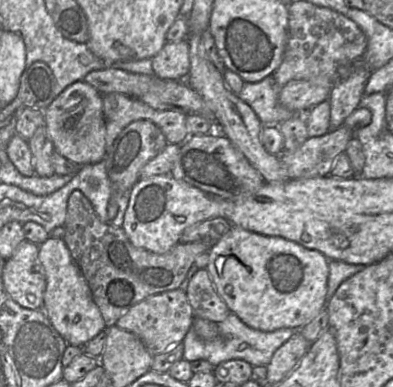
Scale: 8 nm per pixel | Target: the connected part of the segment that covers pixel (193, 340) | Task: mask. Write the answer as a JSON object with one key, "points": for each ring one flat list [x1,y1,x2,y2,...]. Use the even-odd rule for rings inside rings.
{"points":[[231,312,226,319,217,324,219,334,212,341,202,341,192,328,188,331,182,341,184,360,189,362,206,360,215,367,225,361,240,359,248,362,253,367,267,366,274,352,301,329,281,328,271,332,264,332,248,327,237,315]]}

